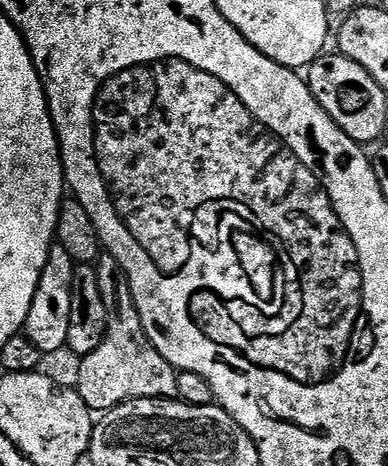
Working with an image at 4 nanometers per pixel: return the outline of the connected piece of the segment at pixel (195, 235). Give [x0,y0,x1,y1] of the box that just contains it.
[97,60,363,384]

